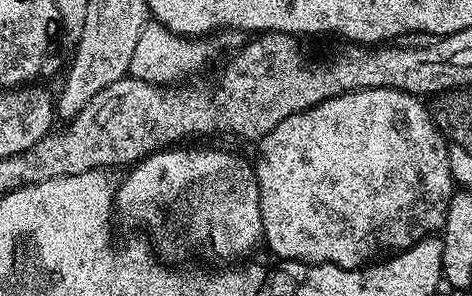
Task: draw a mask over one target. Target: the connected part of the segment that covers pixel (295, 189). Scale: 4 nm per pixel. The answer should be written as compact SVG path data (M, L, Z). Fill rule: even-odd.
M360 89L357 93L341 93L338 97L329 97L328 100L322 101L318 105L314 105L311 109L305 109L299 113L288 115L286 119L280 123L276 123L276 127L272 127L262 140L257 142L256 149L258 149L258 162L253 162L252 168L254 171L254 178L258 181L258 202L260 203L260 215L262 216L262 241L267 245L272 252L275 253L275 258L284 261L303 261L309 265L339 265L345 269L361 269L371 263L377 263L383 259L389 259L395 253L403 253L405 249L411 249L416 243L420 243L425 237L433 237L441 230L446 212L448 211L448 203L450 196L456 191L455 182L452 180L449 169L449 159L446 154L448 142L443 137L442 132L434 125L434 118L431 110L428 108L421 96L405 93L403 89Z

